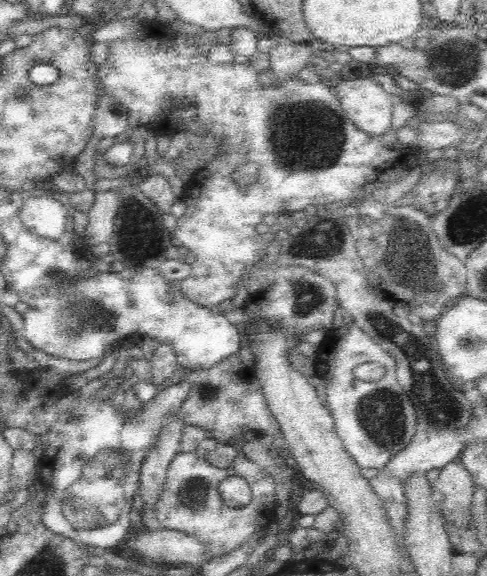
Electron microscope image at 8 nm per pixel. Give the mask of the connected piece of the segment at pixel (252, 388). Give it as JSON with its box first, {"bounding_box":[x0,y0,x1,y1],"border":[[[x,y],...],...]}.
{"bounding_box":[178,353,292,462],"border":[[[239,353],[229,355],[209,369],[192,370],[184,375],[184,381],[188,381],[191,389],[178,415],[186,426],[210,430],[218,442],[239,445],[255,441],[276,455],[278,461],[292,462],[279,424],[265,402],[261,384],[252,369],[243,366]]]}

